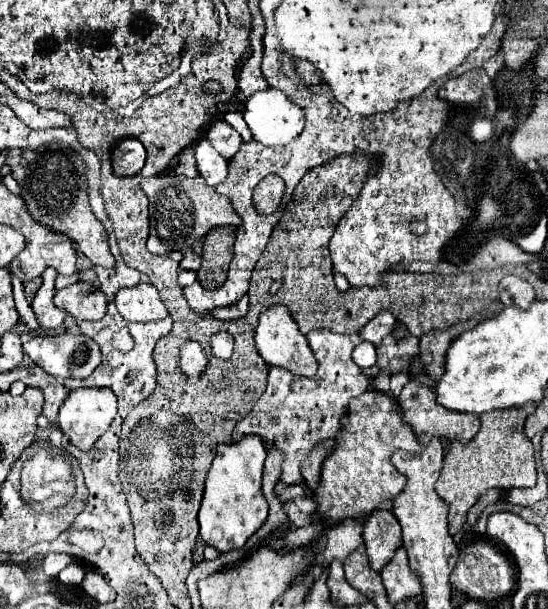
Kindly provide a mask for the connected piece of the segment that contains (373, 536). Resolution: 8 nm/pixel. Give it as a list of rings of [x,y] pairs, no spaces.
[[[377,509],[363,521],[363,541],[371,567],[381,571],[401,545],[401,525],[391,511]]]

